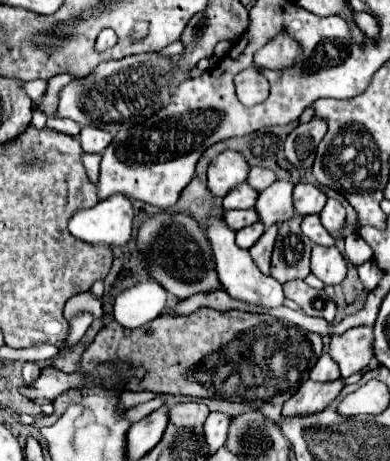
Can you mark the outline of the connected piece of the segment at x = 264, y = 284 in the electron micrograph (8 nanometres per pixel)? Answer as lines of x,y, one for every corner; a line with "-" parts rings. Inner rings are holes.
212,210
208,214
208,240
212,244
212,252
216,258
216,272
218,278
224,286
224,290
242,302
250,302
250,304
262,304
262,306
282,306
284,302
284,292
282,292
282,284
272,280
270,276
264,276
258,266
254,264
252,256
248,254
248,250
242,250
234,240
236,240
236,232
226,224
224,220
224,212
220,210

